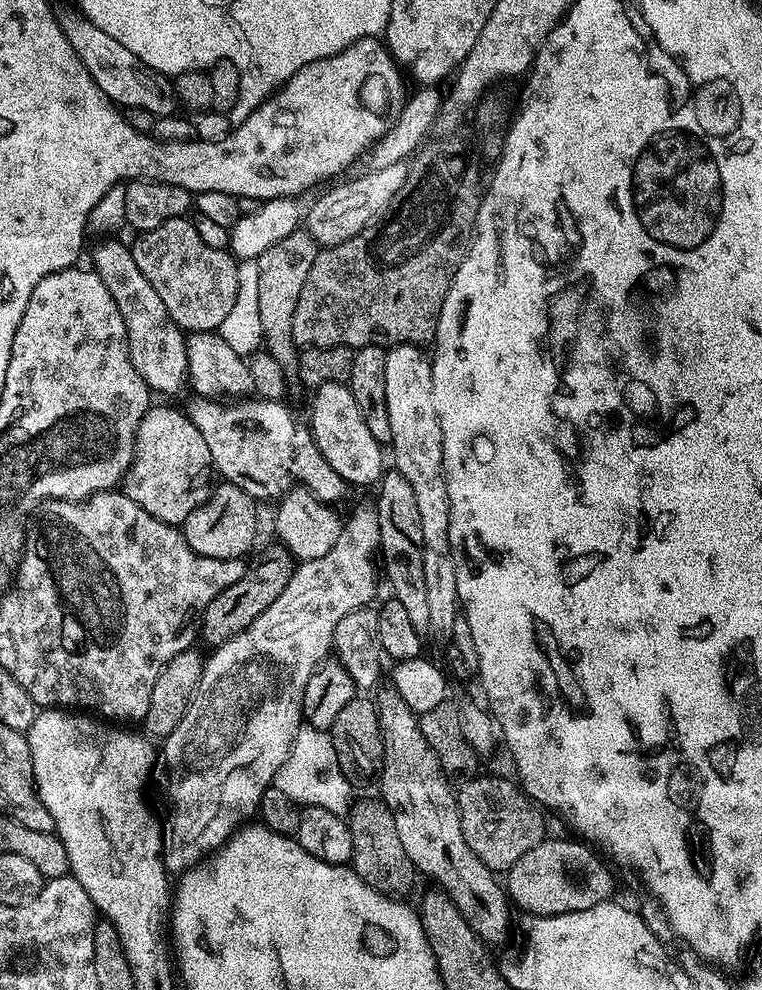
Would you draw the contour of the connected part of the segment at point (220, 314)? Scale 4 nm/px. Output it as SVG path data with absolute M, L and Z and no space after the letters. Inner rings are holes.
M182 216L170 218L170 222L162 222L162 226L149 232L139 233L135 239L130 244L134 262L138 262L138 270L142 270L154 290L158 290L158 298L162 298L168 317L188 334L220 329L238 294L236 256L231 251L206 246L206 242L198 238L198 230L191 219Z

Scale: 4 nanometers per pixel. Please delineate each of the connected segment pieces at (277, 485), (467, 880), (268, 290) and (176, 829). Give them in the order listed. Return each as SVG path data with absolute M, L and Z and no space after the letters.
M192 398L194 400L190 401L188 404L188 408L186 407L186 414L189 418L194 422L194 426L198 426L198 431L201 432L203 440L206 442L207 448L210 450L210 454L212 455L212 463L214 465L215 471L220 471L225 481L229 484L233 484L234 486L238 486L242 490L246 490L246 494L250 494L253 500L257 502L263 502L263 500L268 500L271 496L276 496L275 498L283 497L284 493L288 491L289 488L293 487L294 482L297 485L305 486L311 489L313 493L320 500L325 502L336 502L336 499L339 498L340 495L346 491L346 485L342 477L333 470L330 466L330 462L326 462L326 458L322 458L322 454L318 450L318 446L316 445L315 440L308 438L305 439L306 442L304 444L304 440L300 437L300 432L296 429L296 420L294 417L288 413L288 408L284 405L284 402L280 400L266 400L261 398L240 398L235 402L221 402L216 398Z
M390 686L375 693L374 699L380 729L384 735L384 757L378 777L379 799L394 814L394 826L398 826L398 839L406 849L413 868L421 877L429 876L435 887L449 896L458 906L462 918L489 946L500 944L508 936L512 924L512 912L507 891L498 881L497 873L466 846L466 834L462 834L462 822L456 805L456 792L444 777L442 761L426 742L420 729L417 713L406 706Z
M297 230L281 241L275 242L256 260L262 344L286 370L295 369L298 359L298 345L292 333L294 310L298 294L302 294L302 282L306 282L306 274L310 274L310 266L317 251L318 245L310 233L306 230Z
M368 506L368 508L354 509L343 521L338 534L338 542L334 542L334 546L330 546L330 551L327 554L322 554L322 558L303 561L293 571L286 590L282 590L282 594L278 594L278 598L274 598L270 607L262 614L258 614L258 618L249 628L242 630L234 638L230 638L226 643L219 645L213 651L216 653L205 659L204 673L198 682L192 700L188 703L188 709L182 718L182 722L178 722L176 729L163 741L162 764L164 760L164 768L168 771L168 800L172 803L172 813L169 814L168 820L166 816L166 827L164 828L164 863L169 869L180 868L179 870L186 870L198 864L207 854L220 848L236 828L248 818L246 816L250 815L251 812L253 815L259 809L262 794L267 788L273 787L276 772L282 766L282 762L286 762L294 738L302 727L306 682L310 682L313 670L320 667L329 653L333 651L332 639L338 622L342 622L342 618L346 618L346 614L350 614L355 608L362 608L373 603L372 599L376 596L376 576L378 580L379 546L380 531L378 530L378 514L375 507Z

